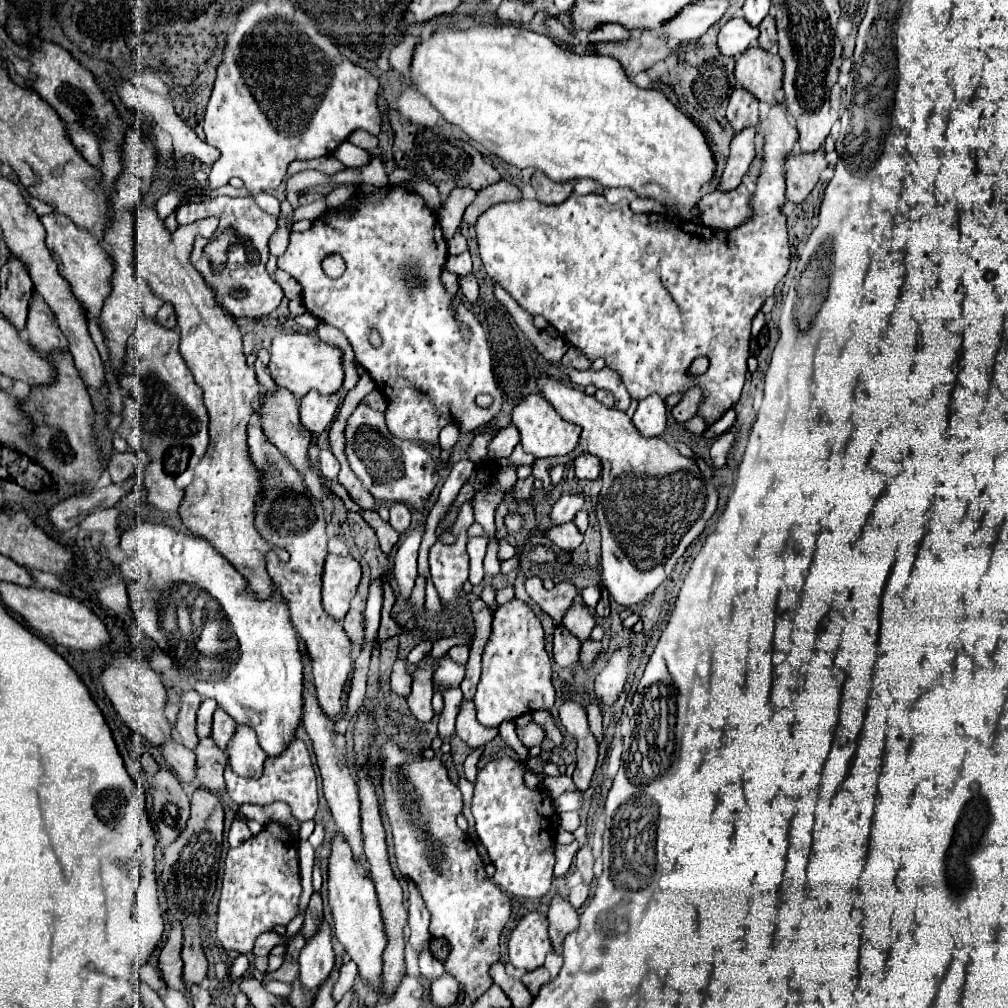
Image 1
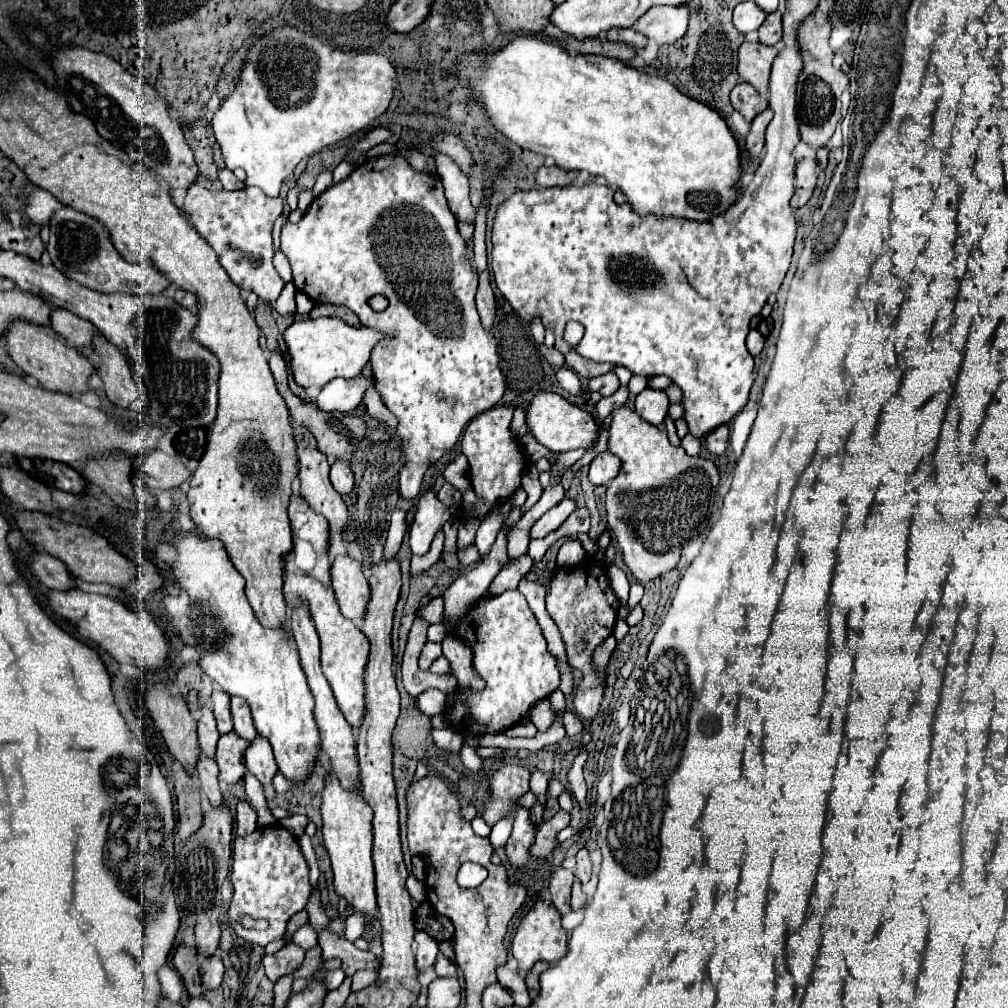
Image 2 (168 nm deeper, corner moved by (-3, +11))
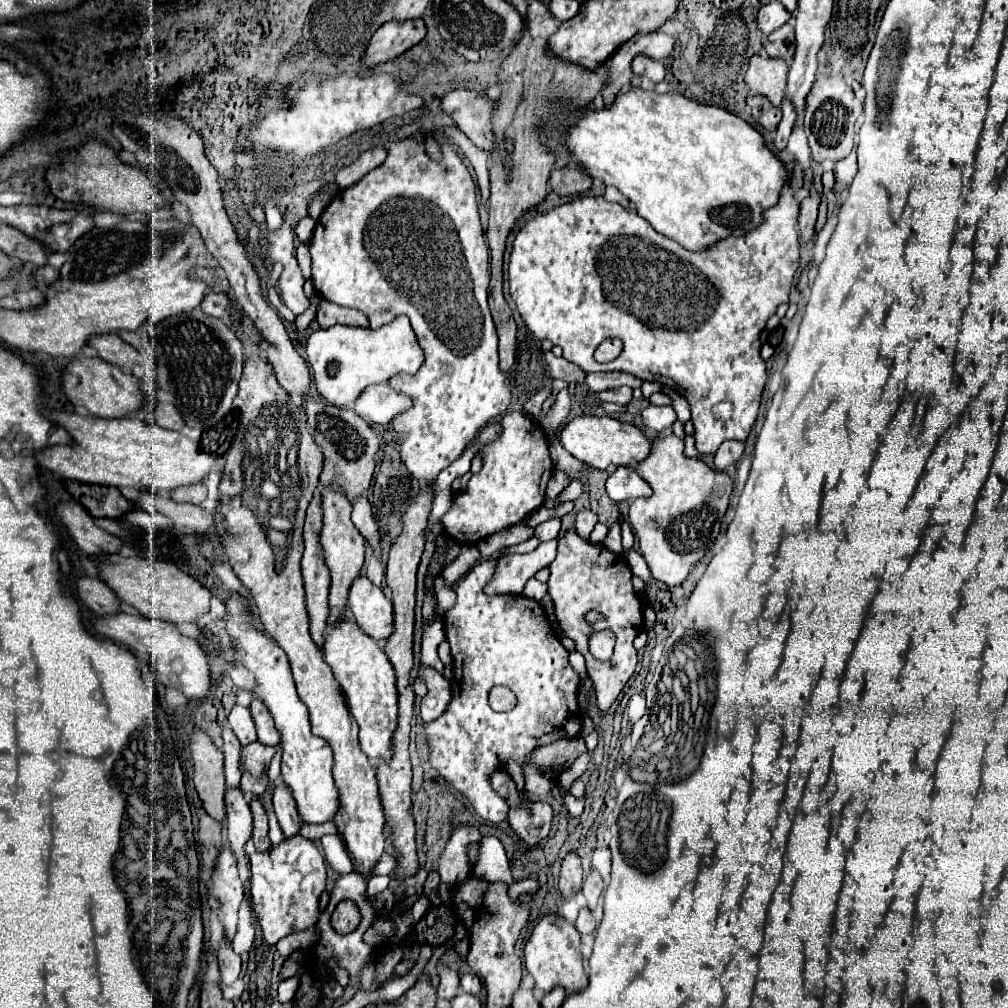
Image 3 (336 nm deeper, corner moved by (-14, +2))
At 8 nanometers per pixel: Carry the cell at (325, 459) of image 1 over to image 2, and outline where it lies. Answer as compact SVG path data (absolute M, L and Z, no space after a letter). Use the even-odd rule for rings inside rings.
M335 461L331 465L331 483L337 493L351 495L353 485L355 485L355 477L353 477L353 471L347 461Z

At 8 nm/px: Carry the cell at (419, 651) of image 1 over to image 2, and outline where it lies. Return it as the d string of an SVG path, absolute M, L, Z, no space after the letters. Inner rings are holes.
M443 623L430 625L427 631L427 641L441 643L447 635Z

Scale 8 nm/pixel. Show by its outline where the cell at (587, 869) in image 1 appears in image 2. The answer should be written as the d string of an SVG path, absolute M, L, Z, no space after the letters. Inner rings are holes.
M581 849L577 853L577 869L575 869L575 875L581 883L587 883L589 877L591 877L591 859L589 859L589 853L587 849Z

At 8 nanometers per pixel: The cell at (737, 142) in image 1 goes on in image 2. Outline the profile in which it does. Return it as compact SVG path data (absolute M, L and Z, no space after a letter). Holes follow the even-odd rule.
M765 109L763 113L759 113L759 117L753 119L751 131L747 135L747 151L751 157L757 157L761 153L761 149L765 145L765 129L767 129L771 117L773 117L771 109Z

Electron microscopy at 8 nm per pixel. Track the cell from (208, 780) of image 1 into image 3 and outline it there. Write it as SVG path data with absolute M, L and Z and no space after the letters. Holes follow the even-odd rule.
M250 742L248 746L242 748L240 752L240 770L242 770L242 780L240 780L240 790L244 794L258 796L266 790L266 770L268 764L274 756L272 746L262 746L260 742Z

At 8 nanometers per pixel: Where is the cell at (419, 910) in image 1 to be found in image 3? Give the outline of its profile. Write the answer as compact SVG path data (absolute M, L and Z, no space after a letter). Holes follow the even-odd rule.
M438 964L438 996L440 998L454 998L458 992L458 974L450 970L446 964Z

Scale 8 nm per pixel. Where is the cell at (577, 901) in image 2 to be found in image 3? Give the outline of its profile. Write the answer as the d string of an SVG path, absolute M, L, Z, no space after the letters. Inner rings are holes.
M584 906L580 910L578 920L576 920L576 928L578 928L580 934L590 934L590 932L596 930L596 920L594 920L594 916L592 916L592 912L590 912L588 906Z

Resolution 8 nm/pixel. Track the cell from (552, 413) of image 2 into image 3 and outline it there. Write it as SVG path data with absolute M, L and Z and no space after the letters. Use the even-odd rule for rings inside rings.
M576 416L566 422L558 432L560 444L574 458L586 462L592 468L612 470L618 466L630 466L632 460L642 460L650 452L650 438L632 424L622 424L608 416Z

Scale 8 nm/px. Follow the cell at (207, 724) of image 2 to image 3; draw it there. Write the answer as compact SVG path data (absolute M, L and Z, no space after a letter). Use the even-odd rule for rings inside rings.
M226 726L224 732L222 732L222 740L224 740L222 752L224 752L226 784L238 788L238 784L240 784L240 768L238 768L238 762L240 762L240 748L242 748L242 746L240 746L238 738L234 736L234 732L232 732L228 726Z

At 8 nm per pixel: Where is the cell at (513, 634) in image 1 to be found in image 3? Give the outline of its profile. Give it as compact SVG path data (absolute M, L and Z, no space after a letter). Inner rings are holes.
M480 560L478 564L475 564L472 567L472 570L458 582L458 586L456 586L456 604L454 604L454 608L444 616L444 628L446 628L446 638L448 638L448 642L450 642L450 648L452 648L452 658L454 658L454 662L452 662L452 666L454 666L454 678L452 678L452 700L450 700L450 704L448 704L448 708L446 708L446 712L440 716L440 718L436 718L434 722L430 722L430 724L424 724L424 728L426 728L426 736L428 736L428 742L430 742L430 764L456 788L456 790L460 790L470 802L472 802L472 806L474 806L474 810L484 818L484 820L488 820L488 822L494 822L494 824L498 824L498 822L502 822L502 820L507 819L507 814L509 811L509 805L490 788L490 772L494 770L494 768L504 768L504 764L506 764L506 760L510 760L510 758L514 758L522 768L524 768L524 780L525 780L525 789L532 793L538 794L538 796L542 796L542 794L548 794L550 792L550 788L552 788L552 780L548 778L548 776L544 776L544 774L540 774L538 770L534 770L532 766L526 766L524 764L524 760L526 760L526 754L528 752L532 752L534 748L538 748L538 746L546 746L546 744L550 744L550 742L554 742L554 740L558 740L558 738L574 738L574 736L578 736L578 732L580 732L580 726L582 726L582 712L578 710L578 702L576 702L576 688L578 688L578 674L568 666L568 650L562 646L562 642L560 642L560 638L556 636L556 632L554 632L554 628L552 628L552 624L550 624L550 620L548 620L548 616L546 616L546 612L544 612L544 606L540 604L540 602L536 602L536 600L530 600L530 598L524 598L524 596L520 596L520 594L504 594L504 596L487 596L483 592L484 586L490 580L490 576L492 576L492 572L494 572L494 560ZM494 684L502 684L502 686L508 686L512 692L514 692L514 696L516 696L516 708L514 710L510 710L510 712L502 712L502 714L496 714L490 706L488 706L488 692L490 692L490 688L494 686Z

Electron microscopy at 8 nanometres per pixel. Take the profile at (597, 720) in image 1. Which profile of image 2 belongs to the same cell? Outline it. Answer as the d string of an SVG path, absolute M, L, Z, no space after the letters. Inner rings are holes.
M611 635L611 637L607 637L607 639L605 639L605 643L603 643L601 647L597 647L597 649L595 649L593 661L595 661L595 665L599 667L599 671L603 671L603 669L605 669L605 665L607 665L607 661L609 661L611 653L615 651L615 647L617 647L617 641L615 641L615 637Z

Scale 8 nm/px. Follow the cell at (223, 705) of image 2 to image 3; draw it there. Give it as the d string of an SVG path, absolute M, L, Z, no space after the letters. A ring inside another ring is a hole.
M236 704L236 706L232 708L230 716L228 716L228 722L230 722L230 728L232 728L232 732L236 734L236 738L240 740L242 746L246 746L246 744L250 744L250 742L256 740L254 722L252 722L252 718L250 718L248 708Z

